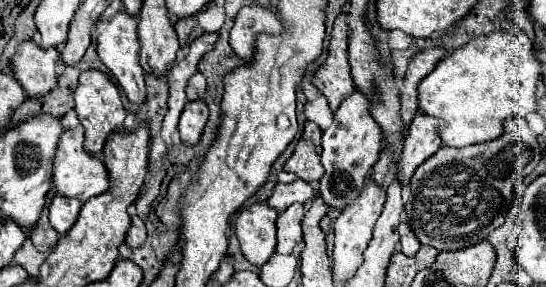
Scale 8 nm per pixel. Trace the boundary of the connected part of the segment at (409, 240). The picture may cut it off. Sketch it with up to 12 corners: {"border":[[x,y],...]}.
{"border":[[406,221],[398,225],[400,251],[408,257],[420,249]]}

